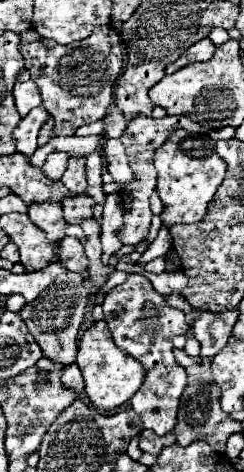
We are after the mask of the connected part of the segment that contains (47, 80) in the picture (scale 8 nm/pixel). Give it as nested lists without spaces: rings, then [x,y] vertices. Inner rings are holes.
[[[98,26],[92,36],[68,46],[40,38],[30,44],[20,44],[20,52],[24,68],[32,74],[40,90],[42,106],[54,118],[54,136],[74,136],[76,128],[104,118],[106,110],[112,106],[114,82],[124,62],[120,38],[112,26]]]

